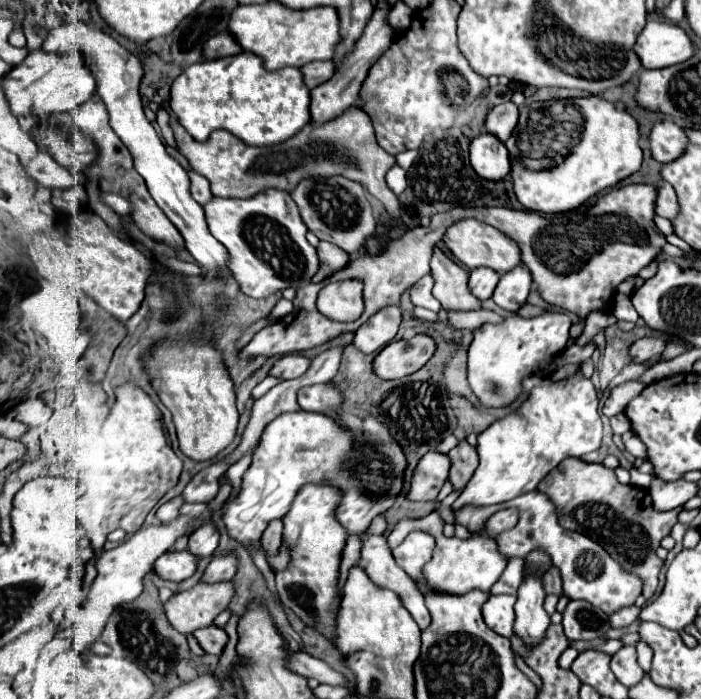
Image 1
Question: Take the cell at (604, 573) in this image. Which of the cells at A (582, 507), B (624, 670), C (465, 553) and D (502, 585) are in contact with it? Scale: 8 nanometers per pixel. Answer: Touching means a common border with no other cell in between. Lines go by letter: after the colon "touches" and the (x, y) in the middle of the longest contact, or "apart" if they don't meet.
A: touches (617, 561)
B: apart
C: touches (504, 530)
D: touches (517, 556)

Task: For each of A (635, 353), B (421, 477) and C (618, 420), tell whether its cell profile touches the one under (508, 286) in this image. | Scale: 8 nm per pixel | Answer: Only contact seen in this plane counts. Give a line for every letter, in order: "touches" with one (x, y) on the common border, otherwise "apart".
A: apart
B: apart
C: apart

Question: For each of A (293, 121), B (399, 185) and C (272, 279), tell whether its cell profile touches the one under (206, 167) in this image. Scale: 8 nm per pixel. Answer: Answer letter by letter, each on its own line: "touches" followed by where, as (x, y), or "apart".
A: touches (232, 134)
B: touches (387, 183)
C: touches (254, 194)

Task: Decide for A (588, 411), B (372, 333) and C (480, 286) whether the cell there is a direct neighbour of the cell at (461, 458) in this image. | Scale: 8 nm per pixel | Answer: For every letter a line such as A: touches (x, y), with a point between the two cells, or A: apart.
A: touches (475, 469)
B: apart
C: apart

